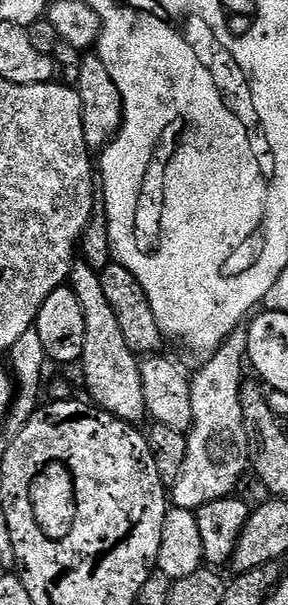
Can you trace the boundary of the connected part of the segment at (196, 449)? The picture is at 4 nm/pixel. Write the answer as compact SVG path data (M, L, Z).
M238 327L223 340L217 351L207 360L204 369L197 375L194 374L190 383L190 397L192 398L192 420L191 428L187 433L188 455L185 458L184 470L176 480L170 490L171 503L180 509L196 512L208 502L223 500L227 496L233 495L236 486L243 478L245 472L250 468L250 443L248 434L244 427L243 411L239 402L239 390L244 383L243 370L246 370L247 348L248 348L248 328Z

